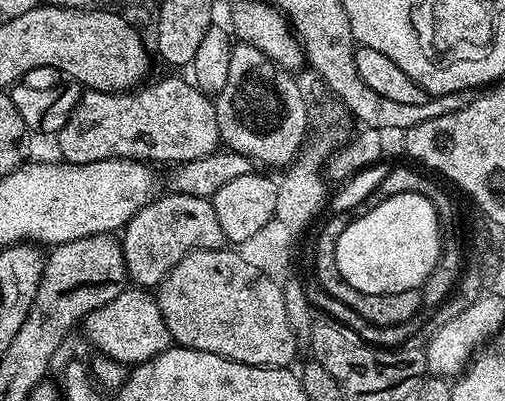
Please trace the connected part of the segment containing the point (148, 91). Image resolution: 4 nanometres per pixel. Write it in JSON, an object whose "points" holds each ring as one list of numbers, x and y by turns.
{"points":[[173,75,167,76,166,79,157,79,154,83,146,82,136,89,127,91,86,90,75,105,67,125,63,125,63,129,57,132,55,142,61,150,60,158,66,163,139,159,152,161,154,164,172,165,207,157,222,146,214,100,204,95,188,78,176,79]]}

